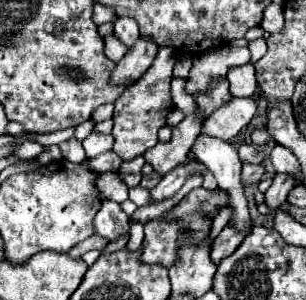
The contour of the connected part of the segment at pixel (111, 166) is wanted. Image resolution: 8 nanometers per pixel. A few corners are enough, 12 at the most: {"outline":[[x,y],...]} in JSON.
{"outline":[[114,152],[89,158],[98,173],[118,172],[122,160]]}

